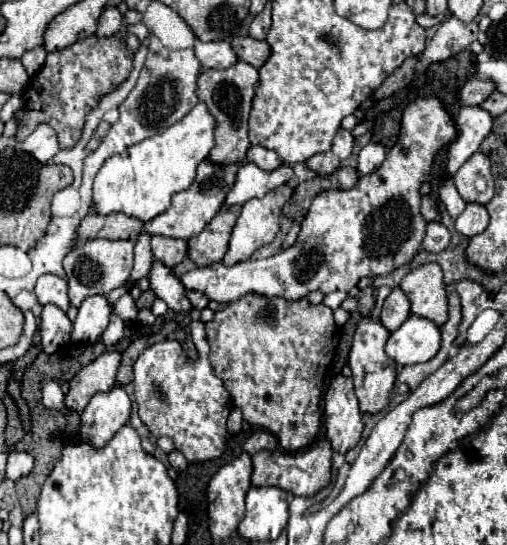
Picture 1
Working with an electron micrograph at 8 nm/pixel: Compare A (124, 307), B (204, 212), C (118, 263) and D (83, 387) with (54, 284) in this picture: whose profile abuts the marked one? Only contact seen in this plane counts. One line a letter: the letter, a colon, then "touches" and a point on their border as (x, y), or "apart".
A: apart
B: apart
C: touches (67, 292)
D: apart

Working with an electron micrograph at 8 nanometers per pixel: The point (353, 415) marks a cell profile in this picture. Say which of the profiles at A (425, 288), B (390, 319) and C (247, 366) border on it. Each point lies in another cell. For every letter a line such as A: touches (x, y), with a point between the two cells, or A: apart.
A: apart
B: apart
C: touches (322, 414)

